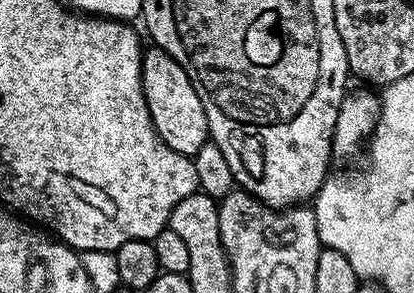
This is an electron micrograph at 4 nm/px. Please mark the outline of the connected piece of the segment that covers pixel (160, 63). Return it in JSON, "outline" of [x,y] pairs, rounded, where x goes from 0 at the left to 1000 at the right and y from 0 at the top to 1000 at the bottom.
{"outline":[[[350,167],[343,205],[343,300],[382,464],[401,495],[420,505],[423,519],[471,532],[478,505],[488,505],[488,491],[507,481],[498,372],[488,369],[469,287],[440,222],[396,171]]]}

